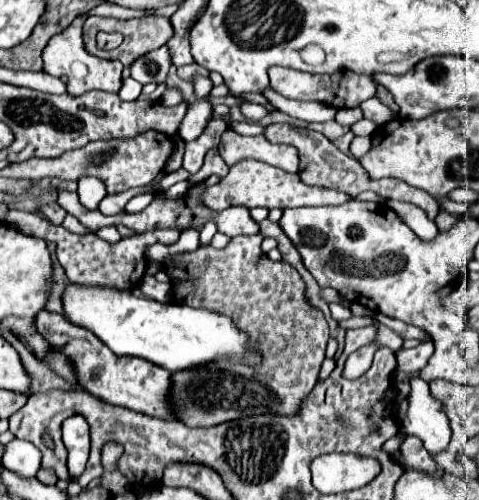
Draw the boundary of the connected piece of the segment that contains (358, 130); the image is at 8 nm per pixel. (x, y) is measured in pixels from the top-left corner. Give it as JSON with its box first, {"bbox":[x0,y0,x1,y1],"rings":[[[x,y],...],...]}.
{"bbox":[351,119,378,136],"rings":[[[361,119],[357,125],[353,125],[351,127],[351,131],[355,133],[355,136],[371,136],[378,127],[375,125],[375,123],[368,119]]]}

